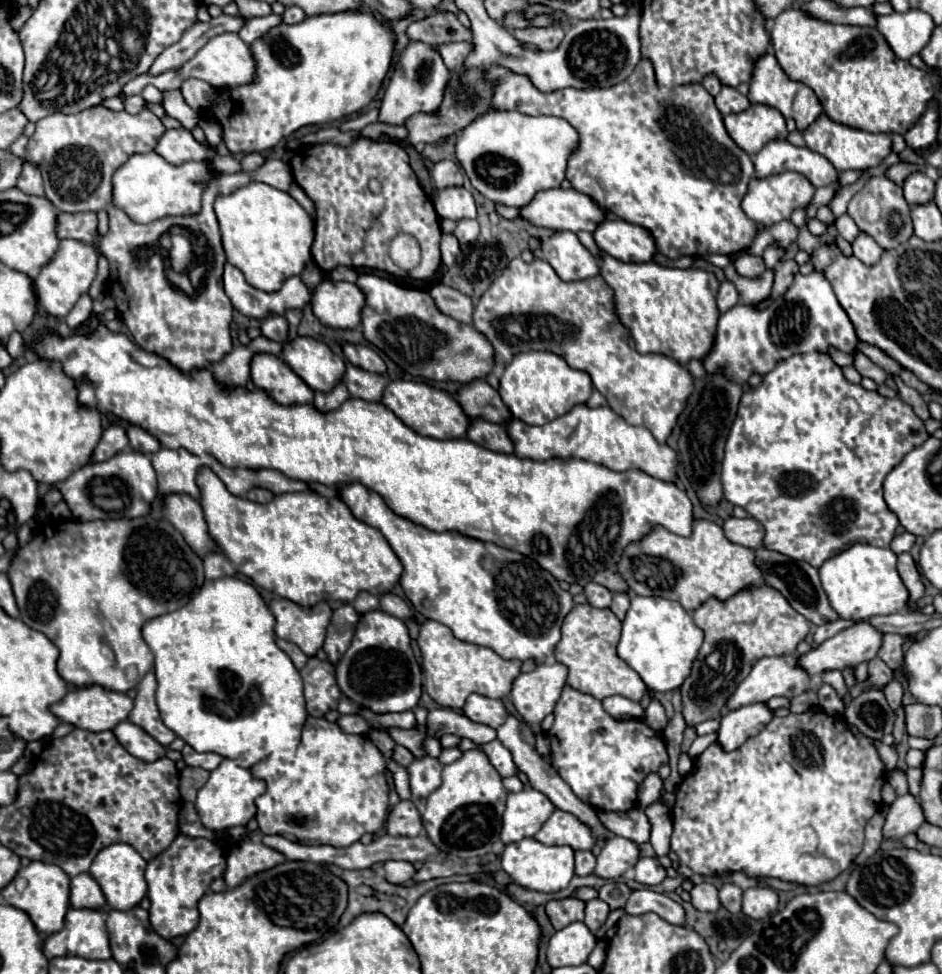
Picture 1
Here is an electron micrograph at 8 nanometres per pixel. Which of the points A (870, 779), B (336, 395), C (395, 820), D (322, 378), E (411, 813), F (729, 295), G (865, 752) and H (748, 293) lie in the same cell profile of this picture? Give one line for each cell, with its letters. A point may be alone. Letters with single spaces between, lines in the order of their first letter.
A G
B
C E
D
F
H

